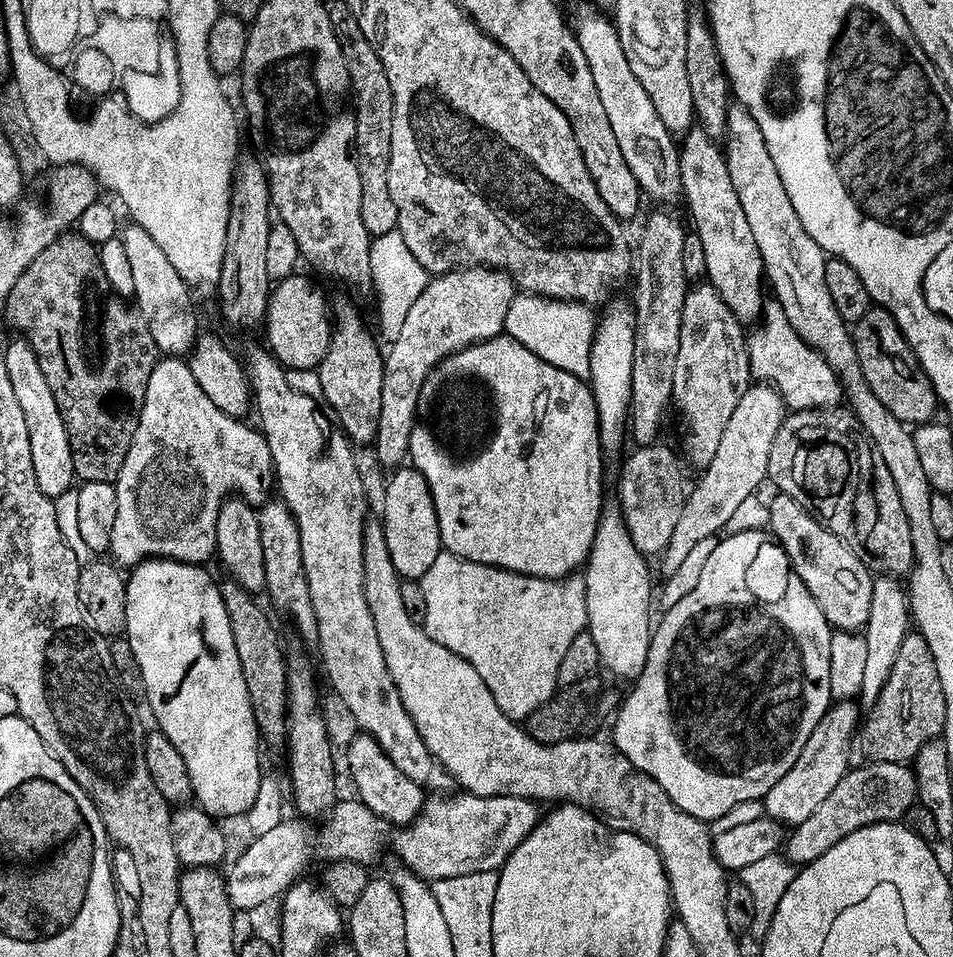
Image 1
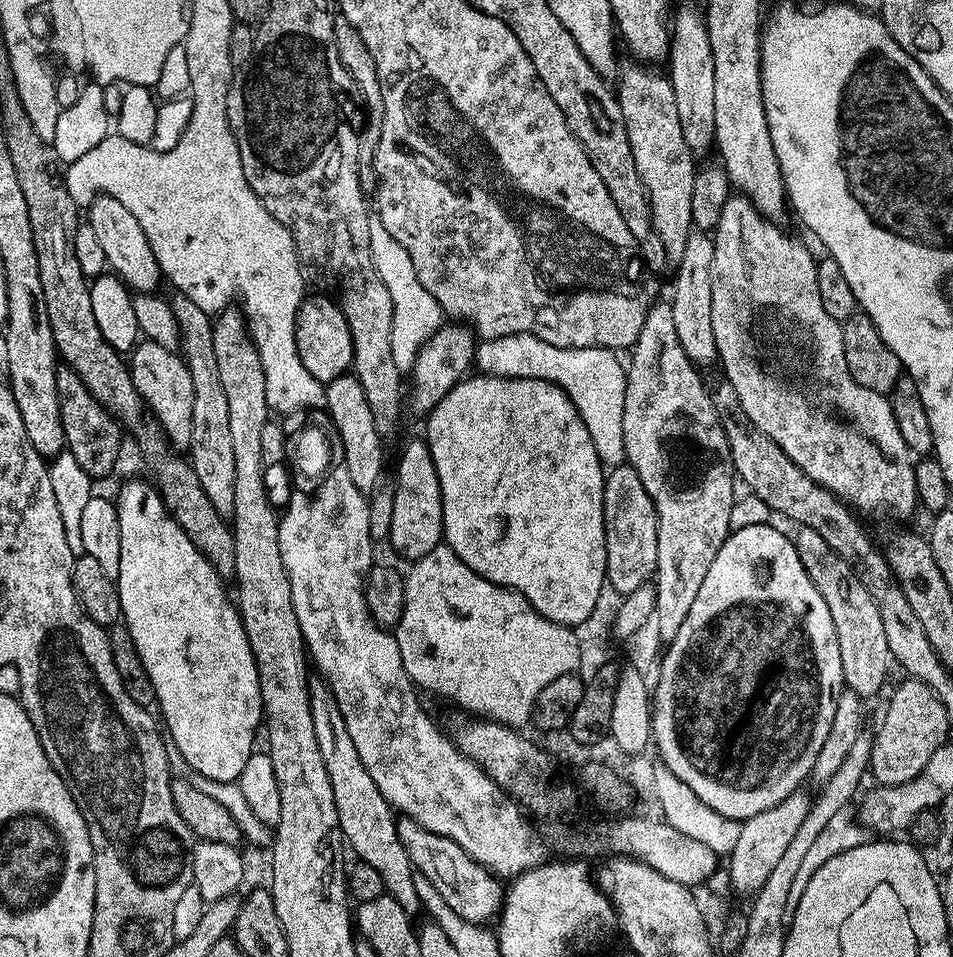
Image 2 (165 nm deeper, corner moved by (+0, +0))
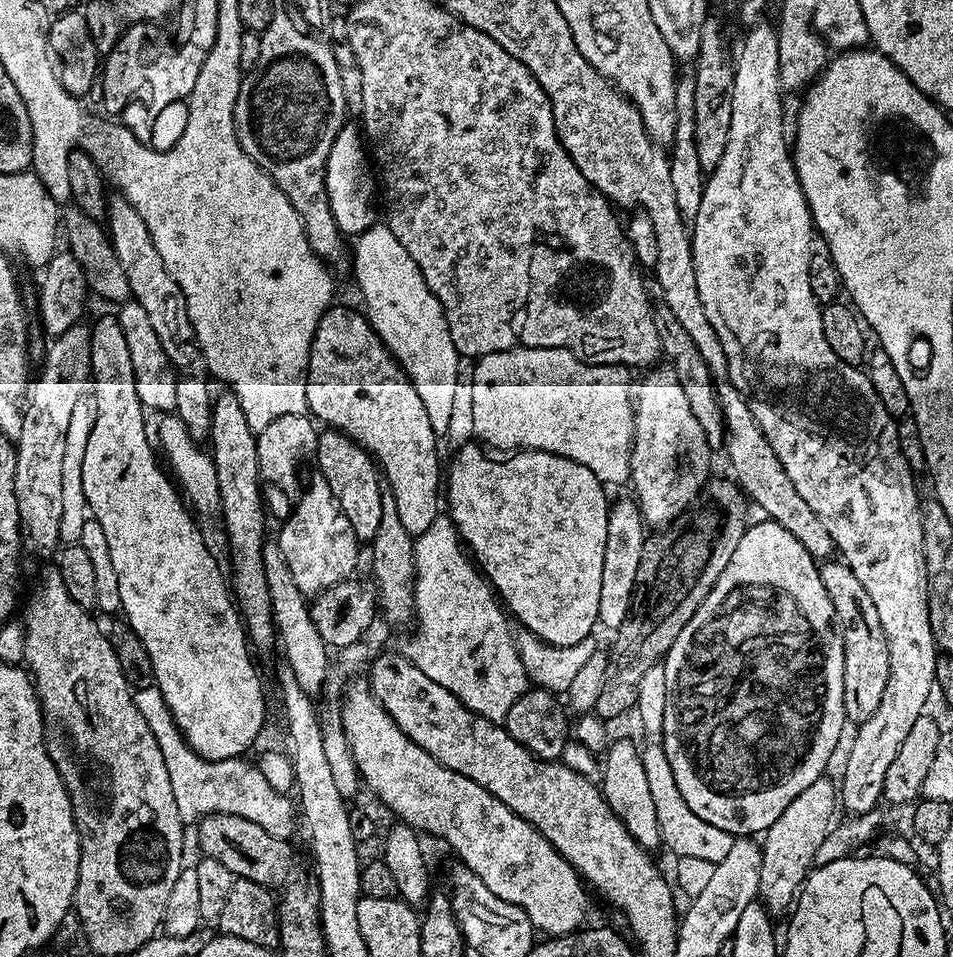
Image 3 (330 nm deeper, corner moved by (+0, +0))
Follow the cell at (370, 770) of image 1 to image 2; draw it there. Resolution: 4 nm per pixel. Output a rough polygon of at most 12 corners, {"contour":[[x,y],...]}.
{"contour":[[397,819],[413,869],[456,914],[484,924],[505,885],[458,842]]}

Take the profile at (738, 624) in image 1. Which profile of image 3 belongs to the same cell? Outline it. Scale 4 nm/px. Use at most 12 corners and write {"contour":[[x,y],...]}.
{"contour":[[748,527],[662,663],[686,805],[735,838],[825,775],[844,638]]}

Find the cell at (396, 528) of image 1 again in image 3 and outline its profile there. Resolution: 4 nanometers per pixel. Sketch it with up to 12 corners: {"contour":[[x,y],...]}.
{"contour":[[333,306],[306,402],[376,461],[415,538],[442,512],[438,434],[363,311]]}

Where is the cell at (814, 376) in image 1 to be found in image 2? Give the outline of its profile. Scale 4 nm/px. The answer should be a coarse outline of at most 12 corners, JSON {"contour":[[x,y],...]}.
{"contour":[[746,197],[710,316],[742,410],[857,513],[918,508],[817,261]]}

